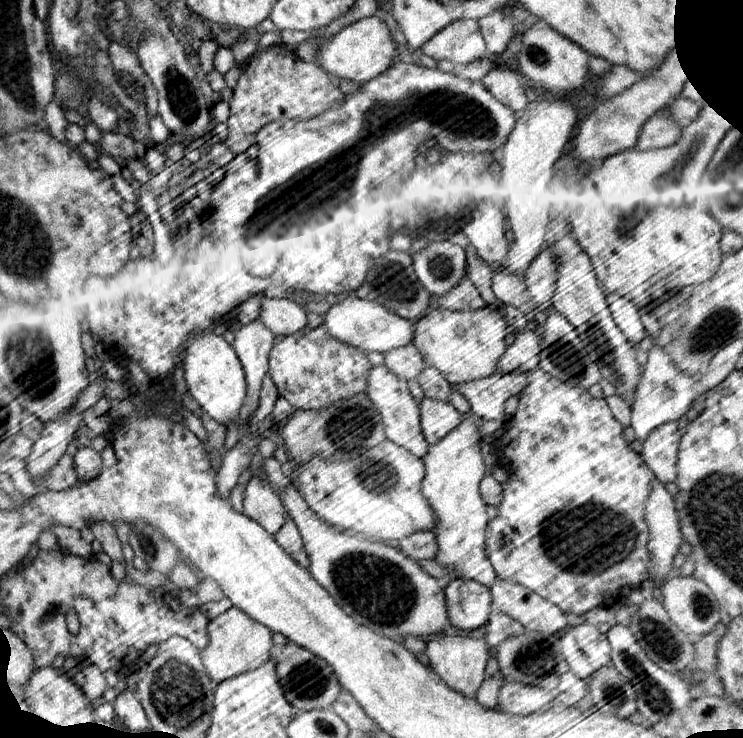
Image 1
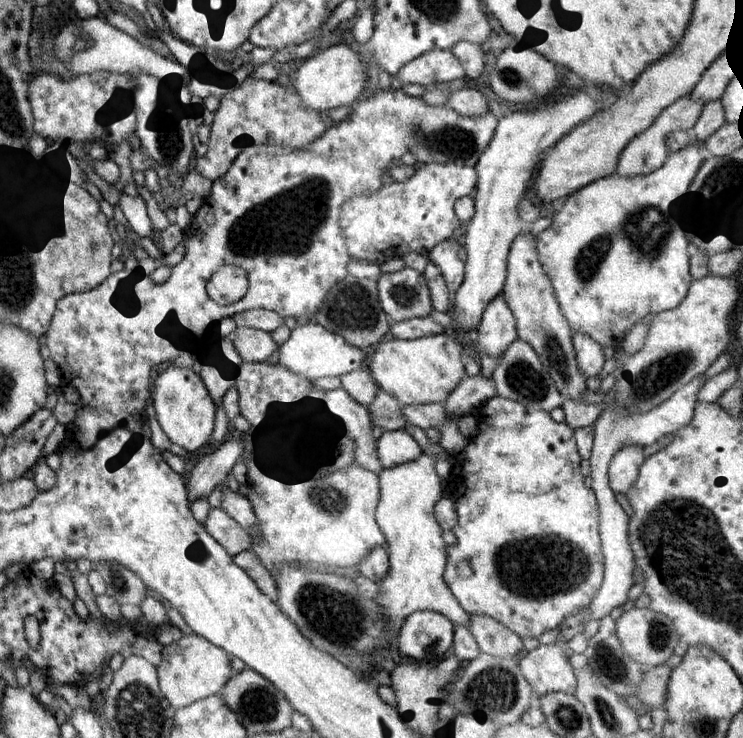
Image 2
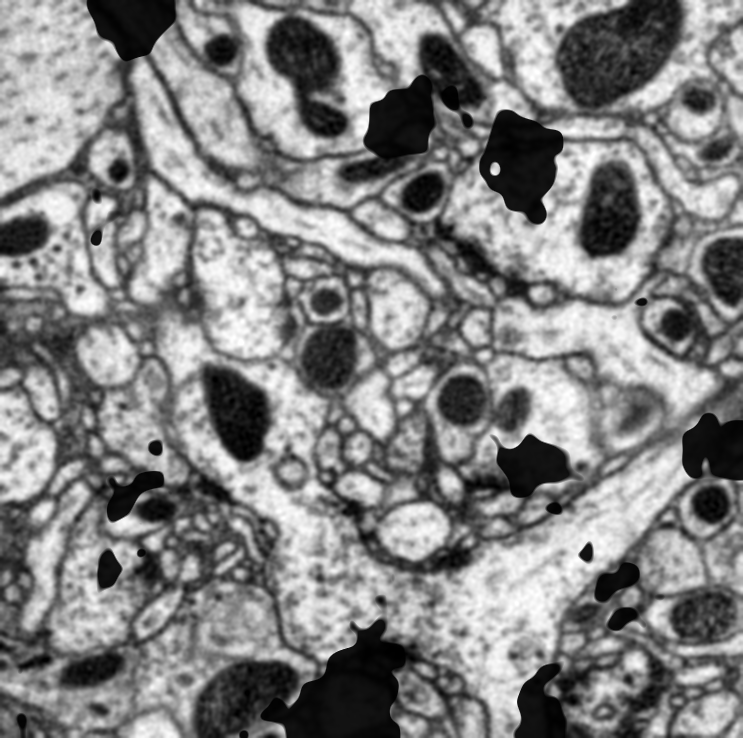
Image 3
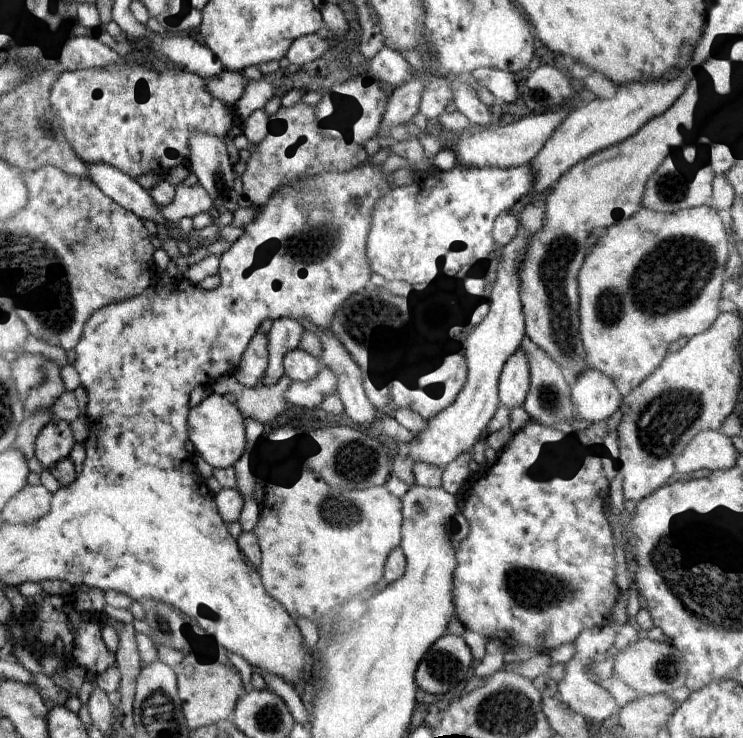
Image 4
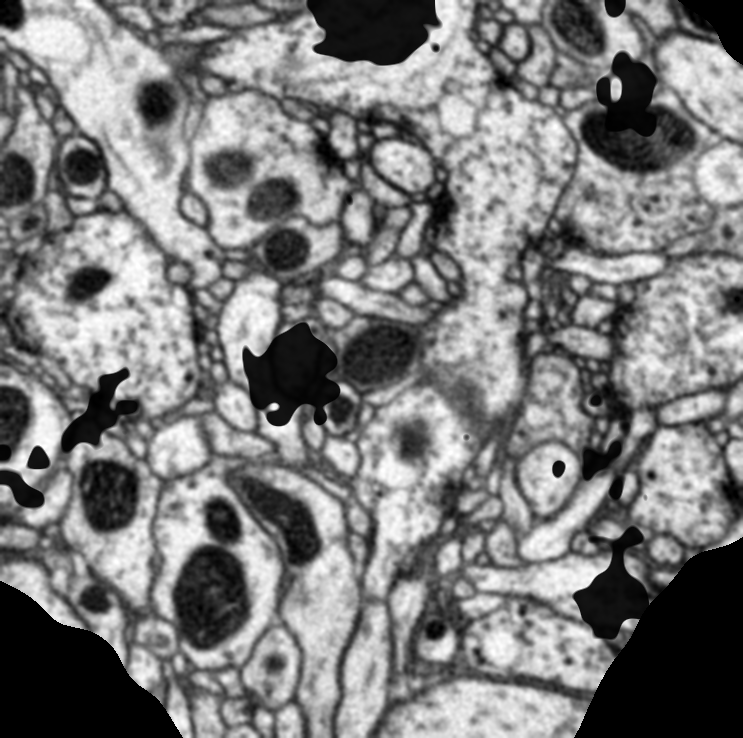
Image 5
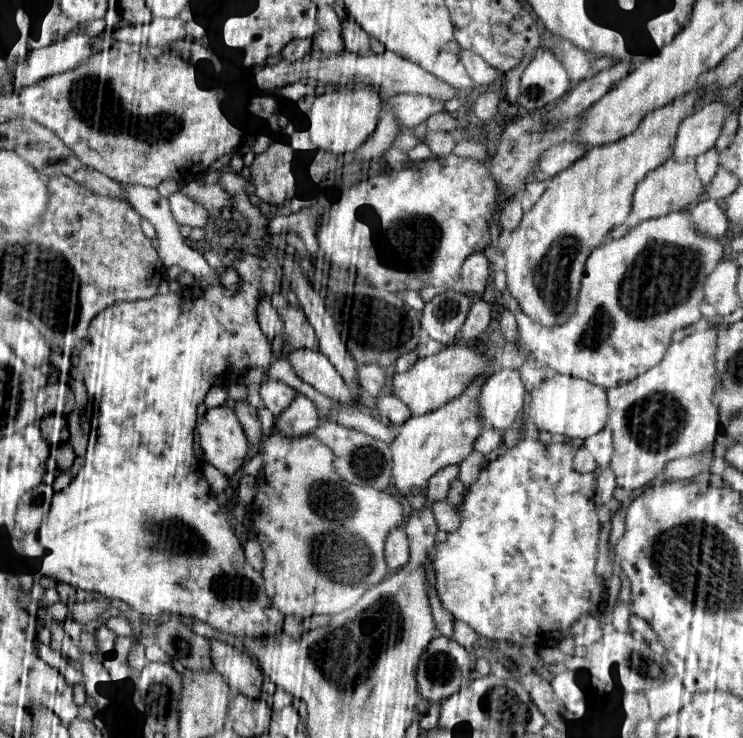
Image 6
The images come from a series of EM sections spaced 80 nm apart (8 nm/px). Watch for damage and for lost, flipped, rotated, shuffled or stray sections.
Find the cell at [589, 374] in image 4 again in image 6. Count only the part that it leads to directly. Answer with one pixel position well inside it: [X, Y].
[566, 406]

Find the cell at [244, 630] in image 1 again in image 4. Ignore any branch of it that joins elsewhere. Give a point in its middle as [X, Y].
[208, 690]

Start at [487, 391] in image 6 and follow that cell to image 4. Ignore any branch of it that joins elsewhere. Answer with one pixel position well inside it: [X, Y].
[514, 383]

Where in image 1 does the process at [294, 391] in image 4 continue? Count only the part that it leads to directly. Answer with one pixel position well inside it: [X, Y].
[366, 325]

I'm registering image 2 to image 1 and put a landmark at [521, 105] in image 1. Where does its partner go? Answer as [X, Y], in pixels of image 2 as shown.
[498, 130]

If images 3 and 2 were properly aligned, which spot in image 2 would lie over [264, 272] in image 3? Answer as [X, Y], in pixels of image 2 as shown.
[426, 231]

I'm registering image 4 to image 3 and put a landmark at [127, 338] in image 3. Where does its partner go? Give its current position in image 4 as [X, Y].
[378, 123]

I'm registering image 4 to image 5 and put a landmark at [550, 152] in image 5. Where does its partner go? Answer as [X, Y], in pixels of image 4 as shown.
[109, 337]

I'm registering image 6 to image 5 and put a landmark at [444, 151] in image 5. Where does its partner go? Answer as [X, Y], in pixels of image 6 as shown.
[181, 414]

